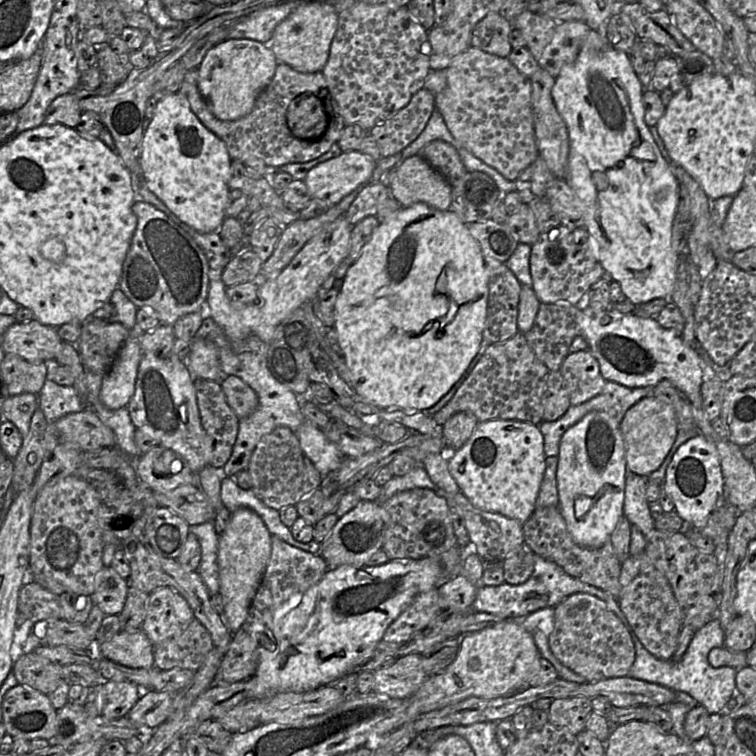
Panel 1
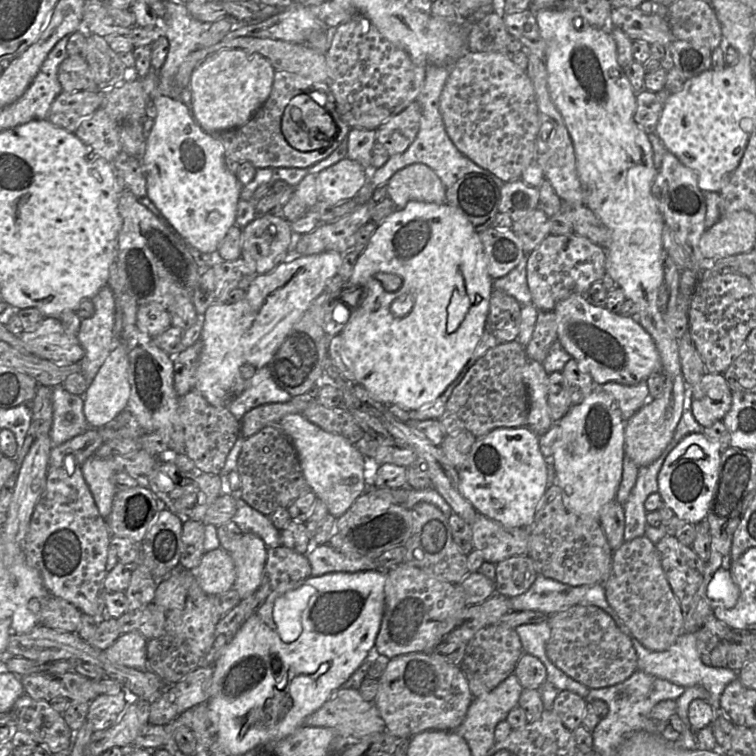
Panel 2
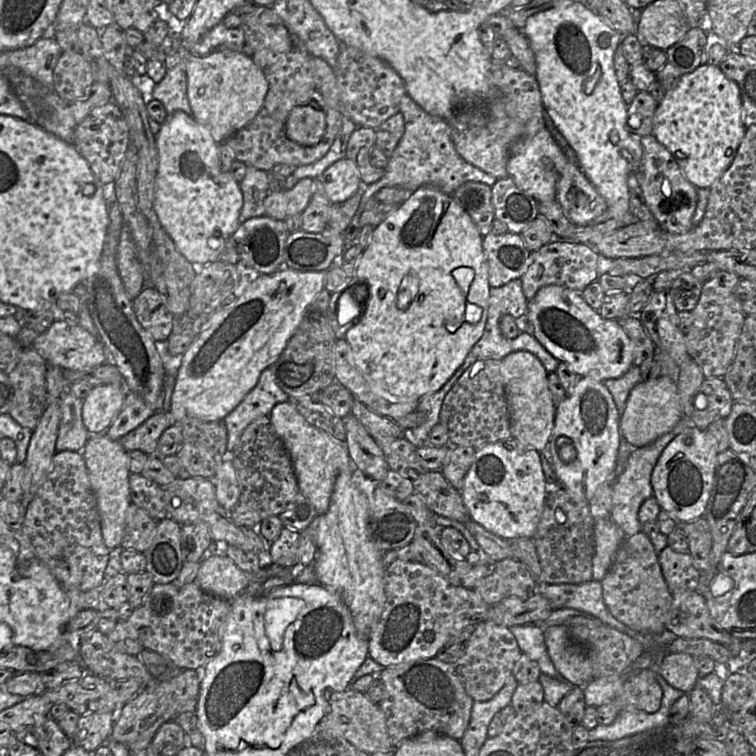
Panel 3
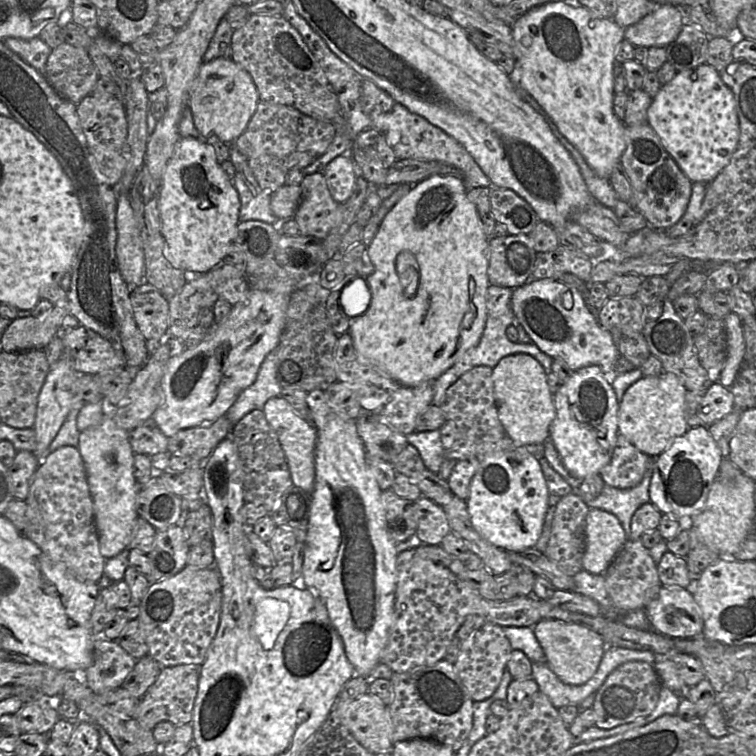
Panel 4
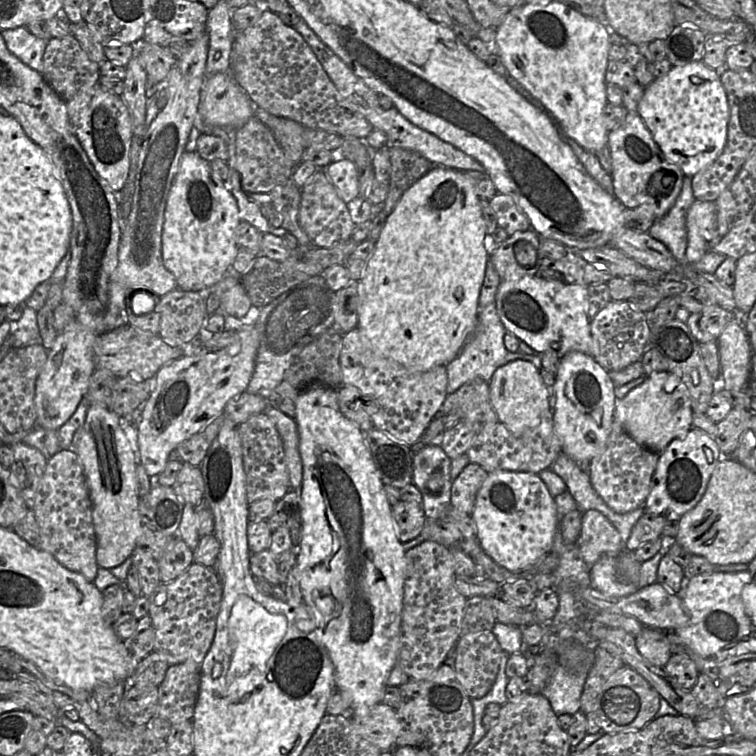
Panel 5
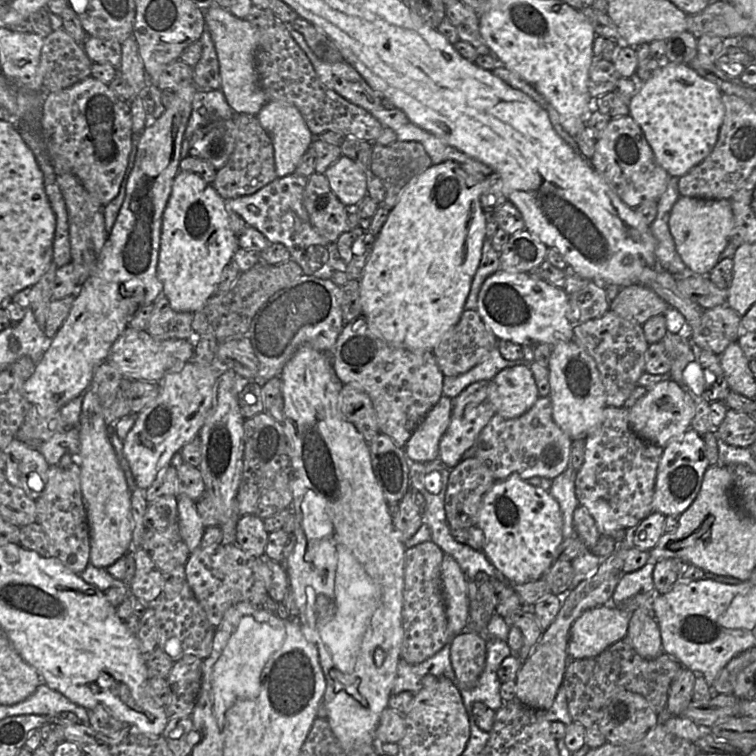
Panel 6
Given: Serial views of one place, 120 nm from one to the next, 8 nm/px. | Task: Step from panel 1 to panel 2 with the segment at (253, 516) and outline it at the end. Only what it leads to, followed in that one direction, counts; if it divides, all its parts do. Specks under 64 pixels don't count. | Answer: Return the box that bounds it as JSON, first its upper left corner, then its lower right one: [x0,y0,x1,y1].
[230,533,267,600]

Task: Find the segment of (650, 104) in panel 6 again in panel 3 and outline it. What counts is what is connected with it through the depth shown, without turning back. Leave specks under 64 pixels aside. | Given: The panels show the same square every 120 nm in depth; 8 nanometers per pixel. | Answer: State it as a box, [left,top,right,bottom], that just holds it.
[652,64,747,189]

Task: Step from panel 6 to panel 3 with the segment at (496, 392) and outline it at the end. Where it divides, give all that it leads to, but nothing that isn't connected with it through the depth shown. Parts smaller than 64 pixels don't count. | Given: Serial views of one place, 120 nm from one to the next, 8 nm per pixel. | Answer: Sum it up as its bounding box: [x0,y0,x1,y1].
[501,351,556,451]

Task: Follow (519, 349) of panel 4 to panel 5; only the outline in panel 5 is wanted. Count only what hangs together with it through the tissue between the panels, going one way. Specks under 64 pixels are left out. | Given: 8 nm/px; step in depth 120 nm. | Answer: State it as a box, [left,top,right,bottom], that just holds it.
[446,303,543,395]

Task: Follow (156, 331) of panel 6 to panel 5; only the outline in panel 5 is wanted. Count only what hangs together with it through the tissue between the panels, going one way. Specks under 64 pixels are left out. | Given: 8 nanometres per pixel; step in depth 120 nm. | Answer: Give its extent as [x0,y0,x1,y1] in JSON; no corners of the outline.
[159,288,206,347]

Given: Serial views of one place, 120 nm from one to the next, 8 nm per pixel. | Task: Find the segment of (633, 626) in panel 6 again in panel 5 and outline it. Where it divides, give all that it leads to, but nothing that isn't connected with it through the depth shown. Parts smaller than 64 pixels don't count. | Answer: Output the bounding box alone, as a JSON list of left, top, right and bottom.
[635,626,670,668]

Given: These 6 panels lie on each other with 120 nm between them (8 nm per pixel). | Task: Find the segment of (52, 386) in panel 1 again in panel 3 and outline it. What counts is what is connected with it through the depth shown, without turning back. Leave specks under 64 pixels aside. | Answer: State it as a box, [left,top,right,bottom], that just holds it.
[56,390,88,453]

